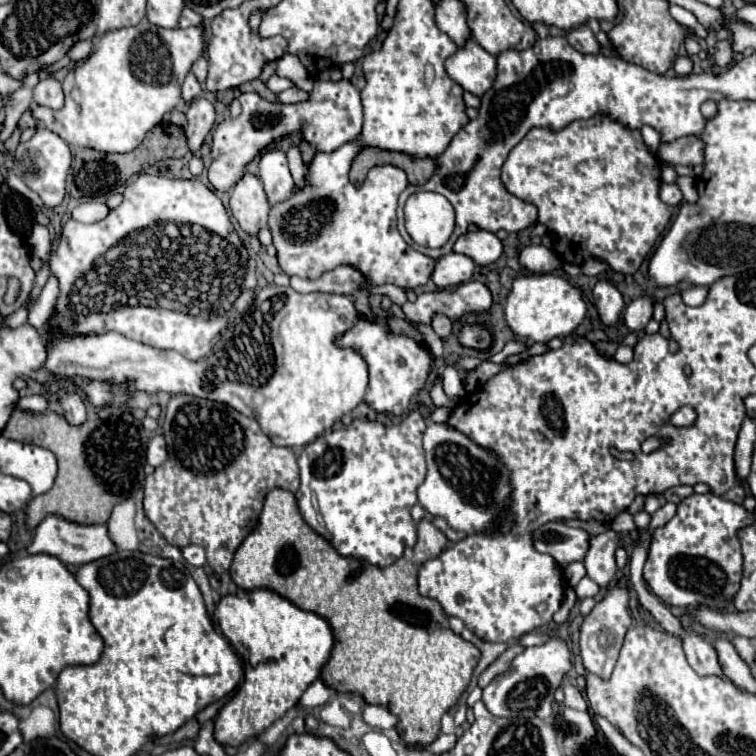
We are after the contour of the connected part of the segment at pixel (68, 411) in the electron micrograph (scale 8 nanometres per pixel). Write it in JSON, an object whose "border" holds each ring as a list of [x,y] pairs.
{"border":[[[65,392],[61,394],[61,404],[65,410],[65,418],[71,424],[81,424],[85,422],[85,402],[79,392]]]}

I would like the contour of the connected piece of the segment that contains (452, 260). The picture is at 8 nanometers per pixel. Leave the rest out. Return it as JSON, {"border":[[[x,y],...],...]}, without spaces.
{"border":[[[451,252],[437,260],[431,278],[439,288],[449,288],[449,286],[469,282],[473,276],[473,270],[475,270],[475,262],[469,256]]]}

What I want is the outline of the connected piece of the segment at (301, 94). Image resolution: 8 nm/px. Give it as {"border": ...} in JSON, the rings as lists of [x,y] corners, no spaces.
{"border":[[[293,86],[293,88],[289,88],[289,90],[281,92],[281,94],[277,94],[277,98],[279,98],[279,102],[283,102],[283,104],[295,104],[295,102],[307,100],[307,98],[309,98],[309,94],[307,94],[305,90],[301,90],[301,88]]]}

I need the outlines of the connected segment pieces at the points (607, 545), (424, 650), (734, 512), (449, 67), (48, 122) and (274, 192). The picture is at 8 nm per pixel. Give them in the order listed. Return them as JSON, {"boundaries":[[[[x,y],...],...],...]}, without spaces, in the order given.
{"boundaries":[[[[607,530],[589,538],[589,550],[583,558],[583,564],[587,568],[587,576],[595,580],[601,588],[607,588],[615,580],[617,546],[619,546],[619,536],[613,530]]],[[[275,488],[267,494],[259,526],[241,542],[231,564],[231,578],[239,588],[271,588],[291,600],[301,610],[323,616],[335,634],[331,658],[321,668],[321,680],[337,692],[359,692],[367,704],[387,706],[401,722],[397,732],[405,744],[431,744],[441,730],[441,716],[459,700],[481,658],[475,644],[463,640],[449,628],[449,618],[439,602],[425,598],[417,590],[417,570],[423,562],[439,556],[447,546],[447,536],[429,520],[417,524],[417,544],[387,568],[377,568],[367,560],[341,556],[329,540],[319,536],[301,516],[293,492]]],[[[691,494],[677,506],[677,514],[651,536],[651,550],[643,578],[667,606],[727,606],[743,578],[743,556],[737,532],[753,522],[753,516],[731,500],[715,494]]],[[[467,38],[465,44],[445,60],[447,74],[459,82],[459,86],[477,96],[491,88],[491,82],[495,80],[495,68],[497,58],[481,48],[473,38]]],[[[145,20],[139,26],[111,30],[95,40],[91,54],[65,76],[65,106],[59,112],[33,112],[33,118],[39,120],[39,126],[61,136],[69,146],[131,152],[177,106],[182,99],[183,78],[201,54],[201,28],[163,30]]],[[[277,146],[263,150],[259,158],[259,178],[265,186],[269,204],[287,200],[293,194],[293,178],[287,166],[287,156]]]]}

